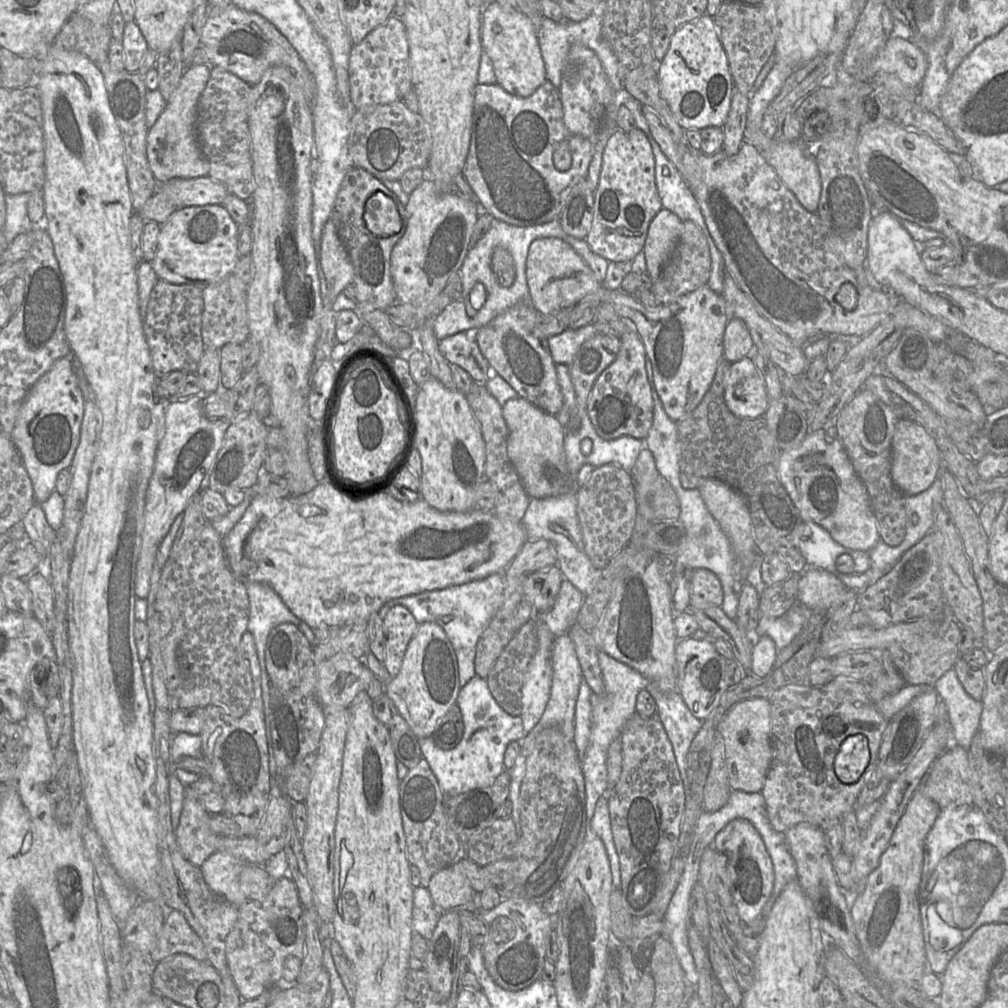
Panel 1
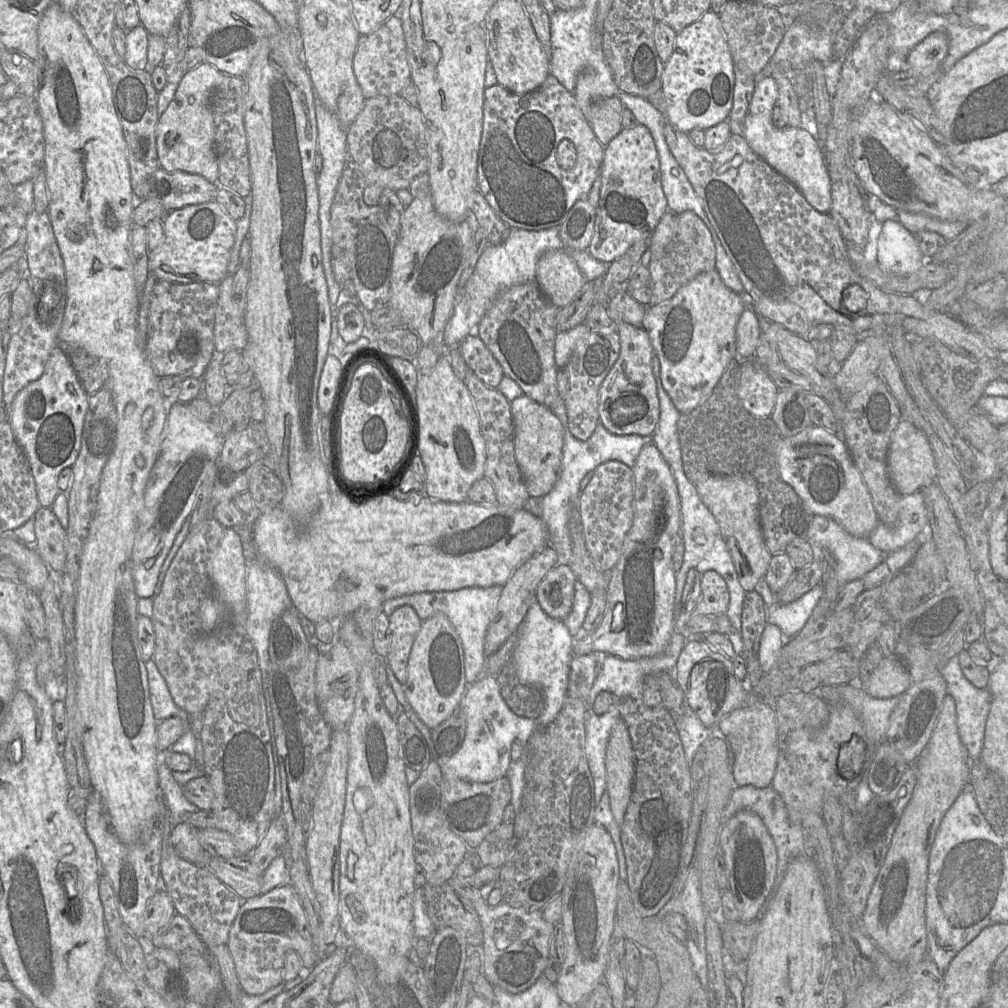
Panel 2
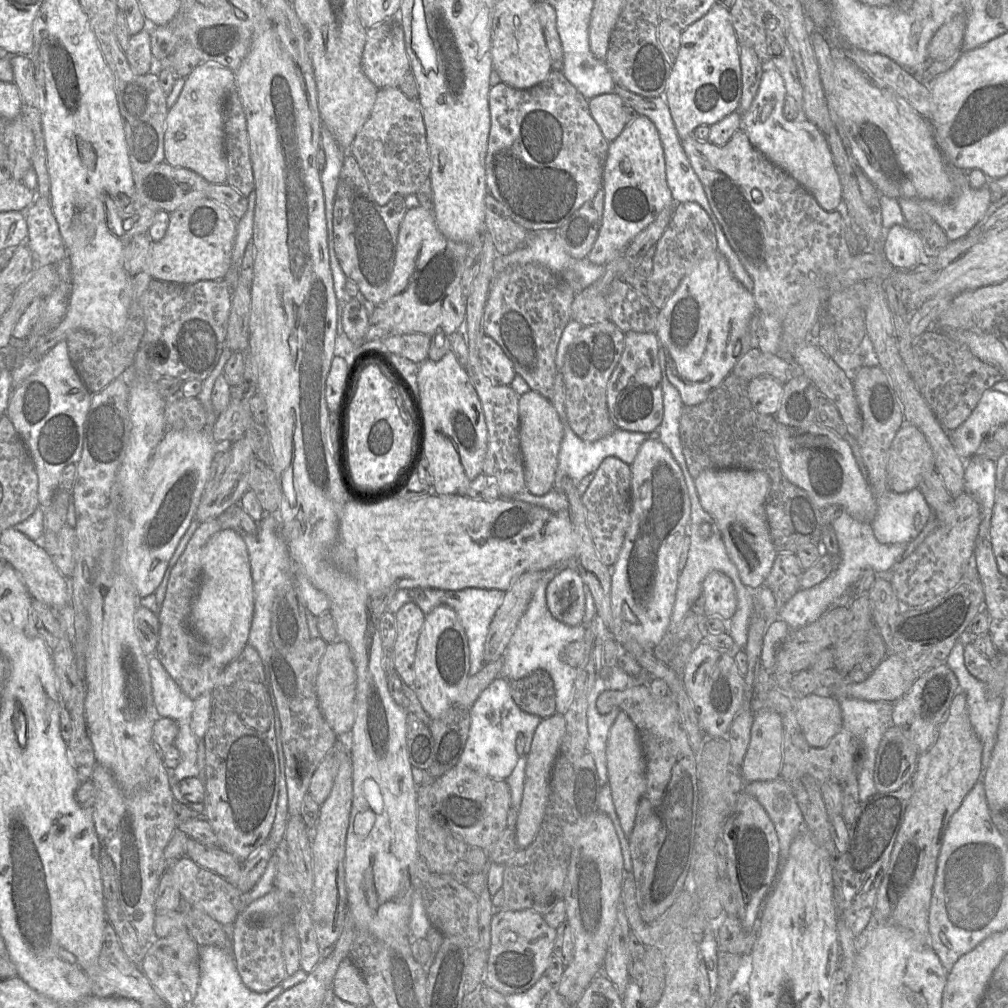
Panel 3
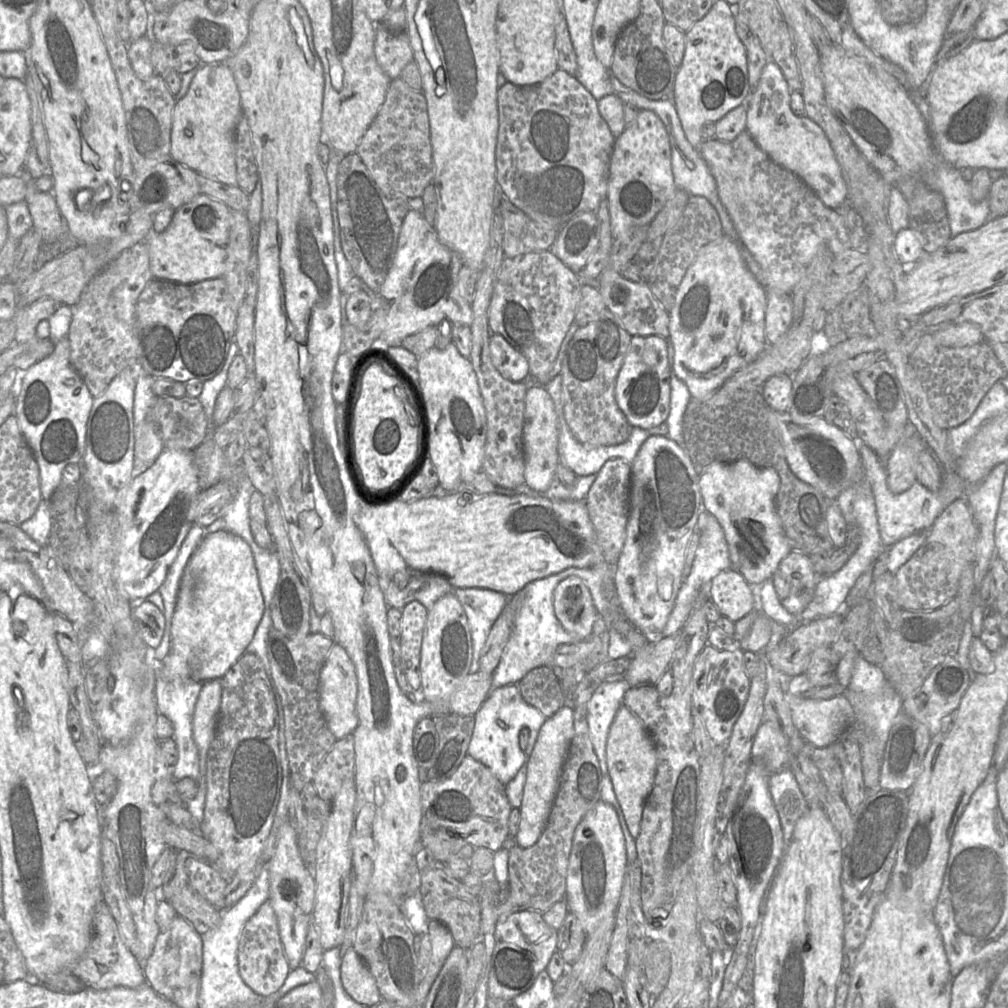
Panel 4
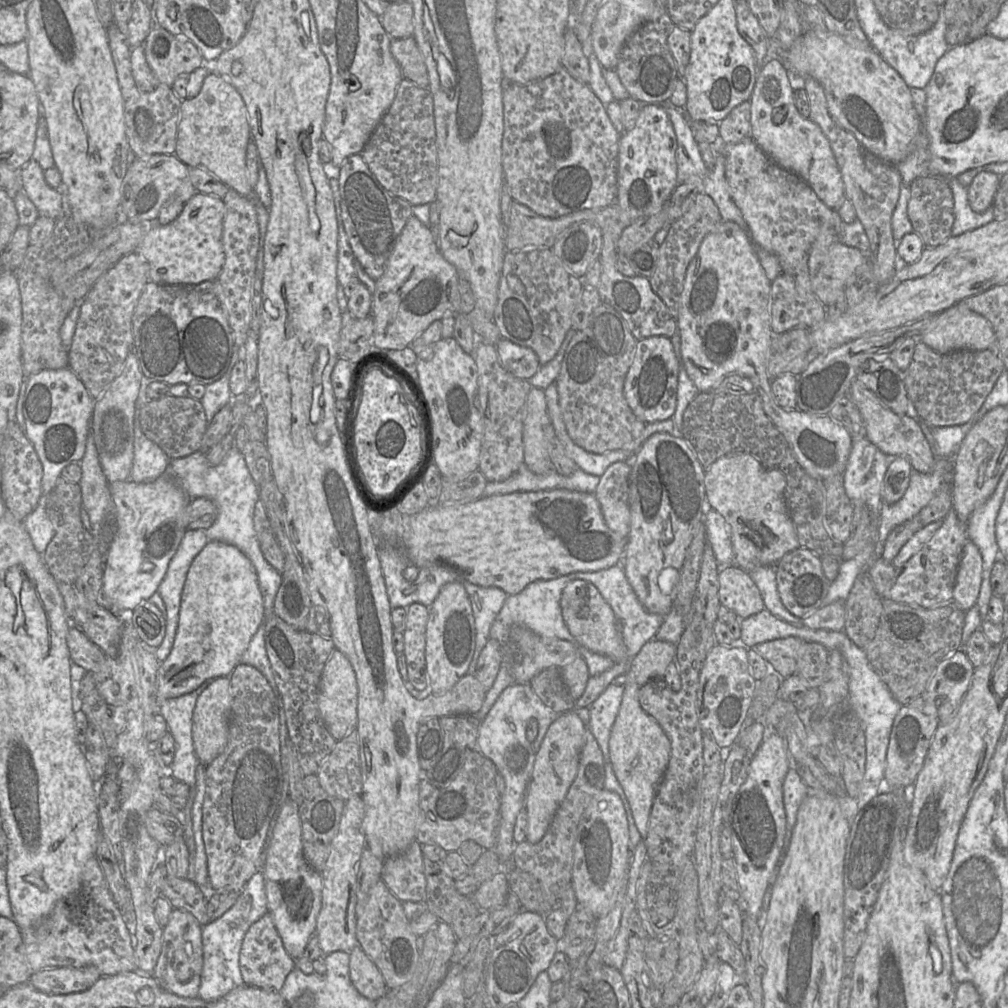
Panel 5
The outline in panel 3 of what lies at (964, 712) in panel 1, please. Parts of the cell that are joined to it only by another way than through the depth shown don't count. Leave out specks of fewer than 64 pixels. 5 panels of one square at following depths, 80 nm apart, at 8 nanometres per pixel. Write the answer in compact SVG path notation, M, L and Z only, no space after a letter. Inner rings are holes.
M958 641L945 663L955 674L960 693L966 697L968 716L973 730L980 739L982 751L982 775L990 763L997 738L1002 700L992 694L987 685L974 678L964 664L964 641Z

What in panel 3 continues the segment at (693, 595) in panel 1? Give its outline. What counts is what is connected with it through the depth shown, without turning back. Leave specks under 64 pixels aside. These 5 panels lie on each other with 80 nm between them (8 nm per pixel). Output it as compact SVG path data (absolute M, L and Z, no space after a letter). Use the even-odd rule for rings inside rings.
M713 570L702 583L703 612L705 616L719 616L729 621L737 607L735 586L726 574Z

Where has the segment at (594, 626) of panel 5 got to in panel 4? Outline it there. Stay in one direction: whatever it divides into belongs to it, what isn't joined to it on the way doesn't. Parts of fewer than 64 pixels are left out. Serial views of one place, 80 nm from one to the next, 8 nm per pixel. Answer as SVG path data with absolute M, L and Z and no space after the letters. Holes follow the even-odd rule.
M569 576L559 582L553 593L553 606L557 619L566 631L581 639L592 636L599 615L583 580Z

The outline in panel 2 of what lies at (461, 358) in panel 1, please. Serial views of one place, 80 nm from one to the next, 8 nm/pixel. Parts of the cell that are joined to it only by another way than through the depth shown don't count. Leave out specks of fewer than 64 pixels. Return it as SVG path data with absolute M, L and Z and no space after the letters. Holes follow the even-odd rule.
M468 335L459 344L466 365L487 386L497 388L503 370L479 336Z

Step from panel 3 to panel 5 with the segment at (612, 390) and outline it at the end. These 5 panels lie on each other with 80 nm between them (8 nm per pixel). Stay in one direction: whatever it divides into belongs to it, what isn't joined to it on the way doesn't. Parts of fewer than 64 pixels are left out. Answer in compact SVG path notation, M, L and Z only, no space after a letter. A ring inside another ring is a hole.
M651 336L638 340L633 362L625 377L623 394L628 406L640 420L653 423L673 416L677 404L679 368L670 338Z

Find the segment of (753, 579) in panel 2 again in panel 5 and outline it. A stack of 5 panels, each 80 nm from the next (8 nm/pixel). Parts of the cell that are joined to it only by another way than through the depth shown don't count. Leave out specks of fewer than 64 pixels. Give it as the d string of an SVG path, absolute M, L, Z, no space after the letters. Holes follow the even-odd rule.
M733 453L722 456L705 469L705 499L712 509L726 520L734 551L734 565L746 571L760 565L776 565L787 553L797 549L799 542L794 524L784 501L785 475L777 468L767 468L748 453Z

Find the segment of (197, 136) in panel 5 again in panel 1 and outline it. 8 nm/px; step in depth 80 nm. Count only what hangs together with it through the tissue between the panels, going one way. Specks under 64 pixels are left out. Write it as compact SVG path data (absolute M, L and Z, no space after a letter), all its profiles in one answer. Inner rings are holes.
M210 65L186 67L172 98L147 135L147 160L158 183L173 178L191 179L208 176L210 165L202 154L196 137L198 100L205 89L211 72Z

